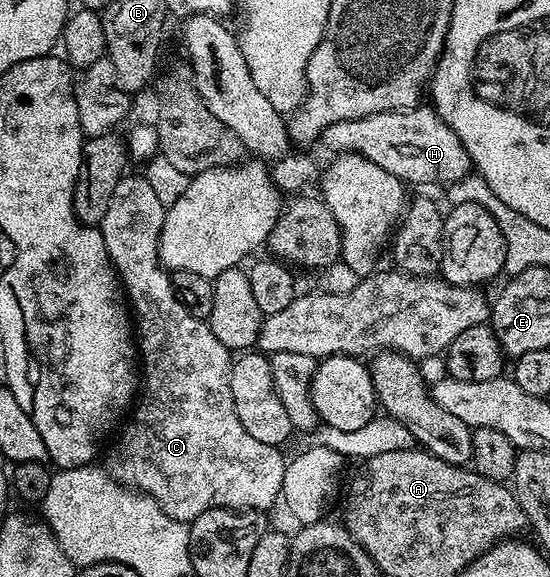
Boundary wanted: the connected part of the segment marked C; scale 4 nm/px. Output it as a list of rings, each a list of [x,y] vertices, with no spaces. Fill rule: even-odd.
[[[126,175],[114,187],[110,211],[106,211],[106,219],[98,227],[134,314],[138,357],[142,362],[142,392],[135,406],[136,414],[132,422],[130,417],[123,426],[124,434],[115,438],[116,446],[108,453],[106,472],[120,484],[152,497],[166,515],[185,523],[211,509],[268,511],[275,501],[277,504],[281,500],[286,457],[277,446],[258,443],[242,427],[238,411],[234,411],[234,395],[230,395],[233,354],[218,343],[211,325],[194,319],[176,297],[169,270],[160,264],[160,232],[165,212],[166,206],[154,195],[147,176]]]

